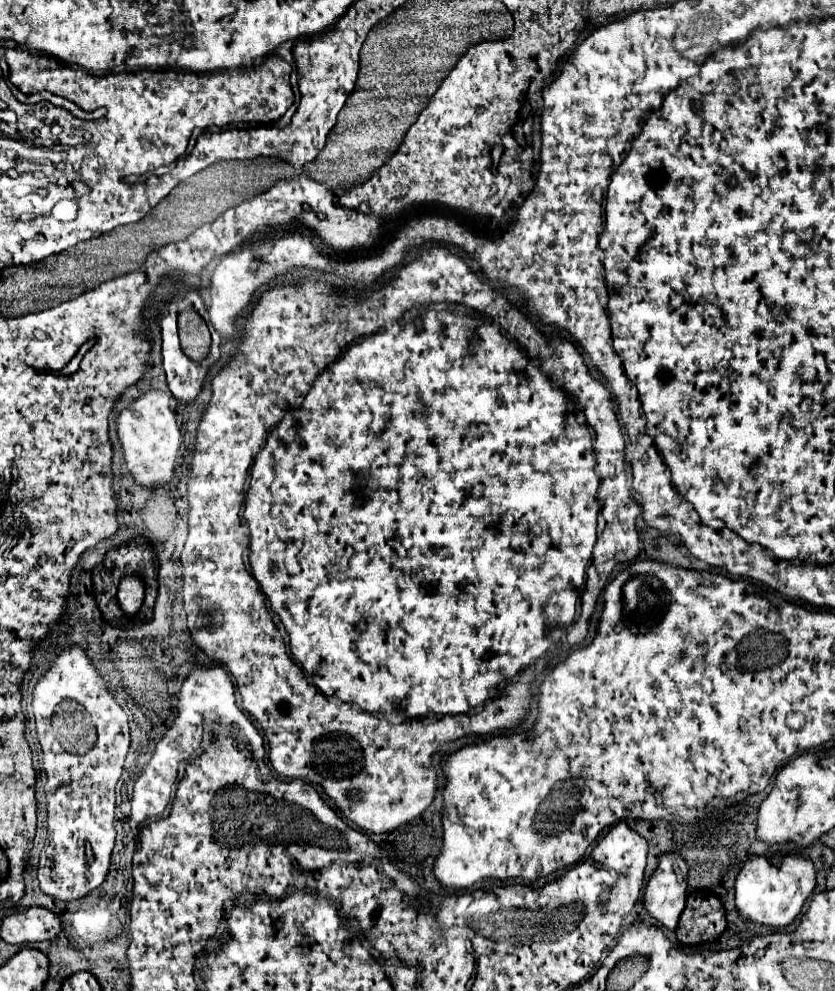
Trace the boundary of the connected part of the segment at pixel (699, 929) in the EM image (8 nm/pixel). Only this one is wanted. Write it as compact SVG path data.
M693 891L687 897L687 907L681 913L677 939L683 945L703 945L715 941L725 931L725 909L717 895L707 897L707 891Z

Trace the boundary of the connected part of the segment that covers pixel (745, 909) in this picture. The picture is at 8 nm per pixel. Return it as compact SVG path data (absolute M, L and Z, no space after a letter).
M753 857L737 875L735 905L743 921L763 923L775 929L785 929L801 913L803 903L815 889L815 869L809 859L765 859Z

